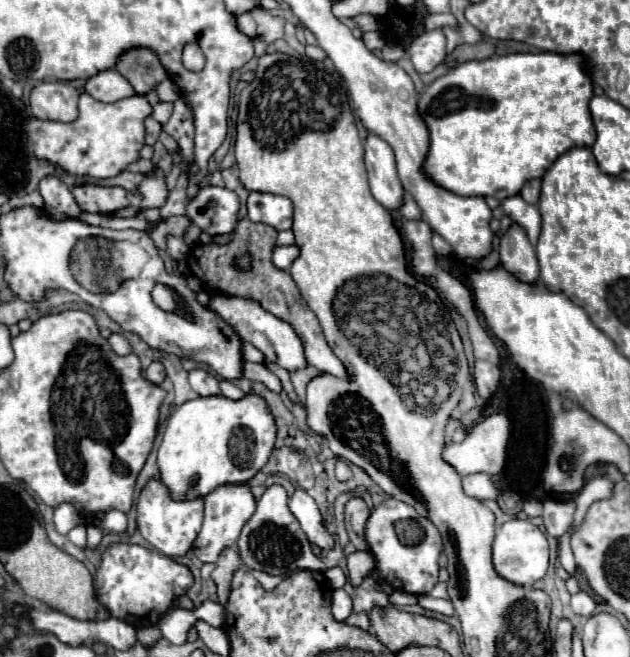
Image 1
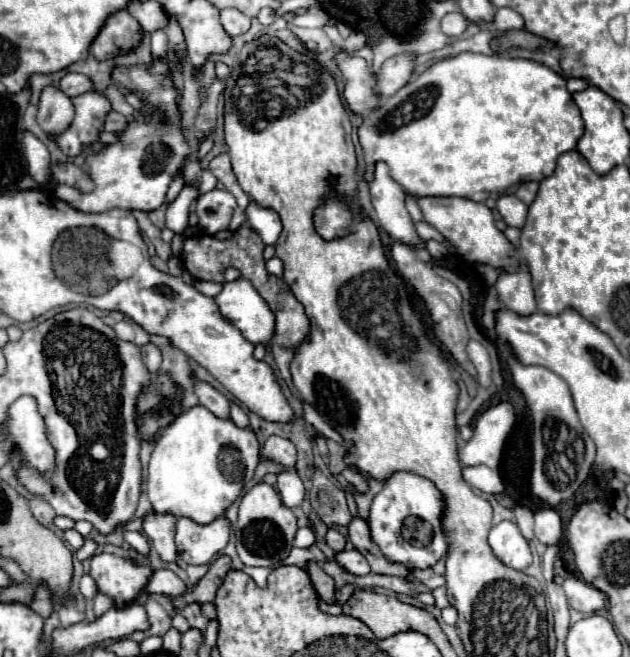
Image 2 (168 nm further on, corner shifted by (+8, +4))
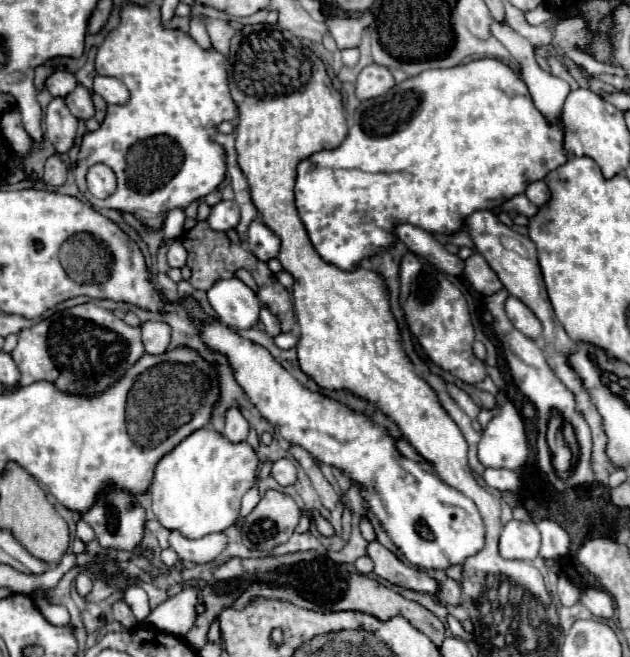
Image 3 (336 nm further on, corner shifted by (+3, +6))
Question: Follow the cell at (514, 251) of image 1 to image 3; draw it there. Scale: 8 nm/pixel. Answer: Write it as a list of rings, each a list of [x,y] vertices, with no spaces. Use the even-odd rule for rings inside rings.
[[[508,296],[506,300],[506,314],[510,318],[510,322],[528,338],[538,340],[542,336],[542,324],[538,324],[538,318],[530,312],[530,308],[526,308],[518,298]]]

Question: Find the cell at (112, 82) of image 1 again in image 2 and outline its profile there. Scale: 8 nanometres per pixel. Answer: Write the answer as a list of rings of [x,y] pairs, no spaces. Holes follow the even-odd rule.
[[[67,74],[61,80],[59,88],[63,88],[63,92],[73,98],[73,96],[79,96],[79,94],[85,94],[85,92],[93,90],[95,86],[93,86],[93,80],[85,74]]]

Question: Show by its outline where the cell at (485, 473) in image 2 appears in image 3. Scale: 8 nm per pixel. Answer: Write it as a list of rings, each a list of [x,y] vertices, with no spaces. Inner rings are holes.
[[[486,468],[482,474],[484,482],[490,488],[498,488],[498,490],[510,490],[510,492],[518,492],[522,482],[520,476],[512,470],[496,470],[496,468]]]

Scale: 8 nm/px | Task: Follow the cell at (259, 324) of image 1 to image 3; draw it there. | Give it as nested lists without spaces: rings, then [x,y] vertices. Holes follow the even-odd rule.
[[[216,280],[206,294],[212,310],[226,326],[246,330],[258,322],[258,296],[242,280]]]

